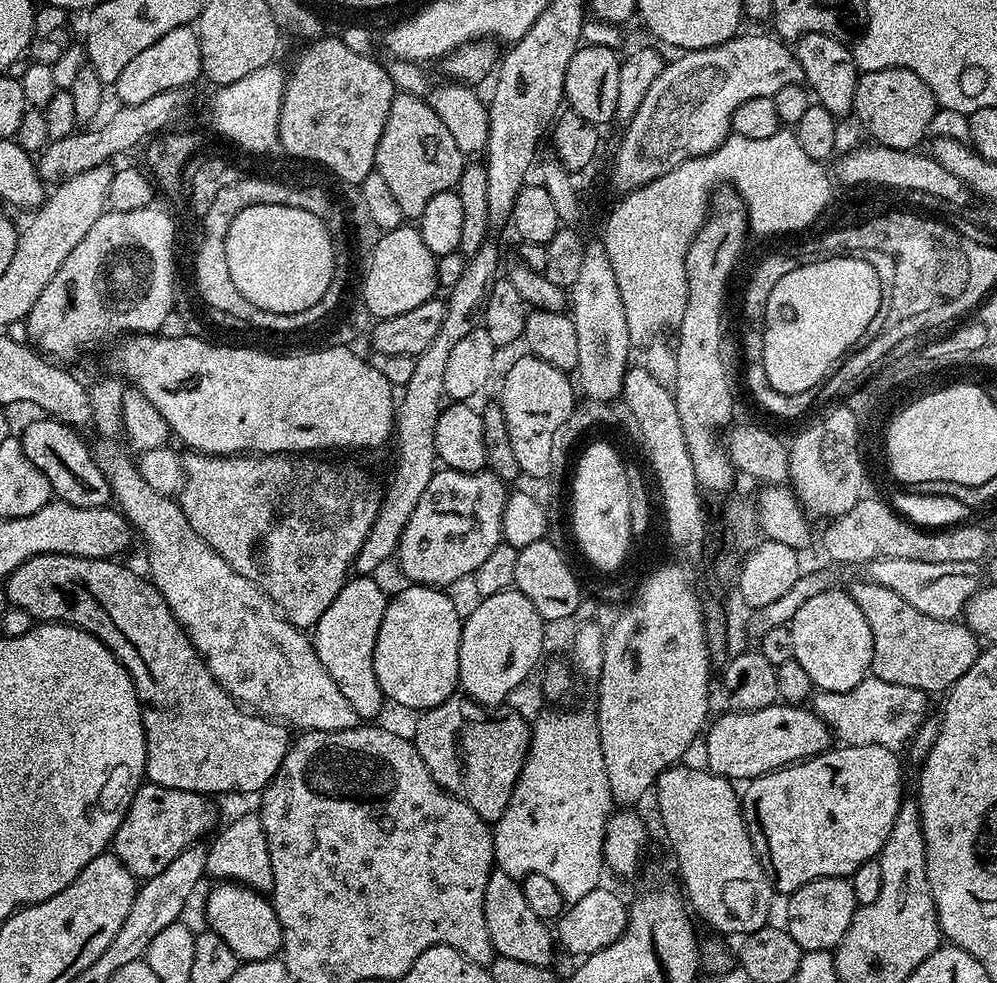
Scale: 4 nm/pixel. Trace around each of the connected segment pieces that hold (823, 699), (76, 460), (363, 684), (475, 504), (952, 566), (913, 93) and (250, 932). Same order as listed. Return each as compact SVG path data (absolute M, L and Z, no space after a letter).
M869 675L854 690L845 692L821 692L817 691L810 701L810 707L816 715L828 724L834 733L835 739L844 746L870 746L877 744L883 748L900 750L907 745L913 734L924 724L928 712L929 693L922 690L914 690L914 686L898 686L898 682L882 682L882 678Z
M42 419L44 420L30 421L25 426L24 433L19 433L18 439L26 458L30 458L30 462L34 462L34 466L38 466L38 470L42 470L42 474L46 474L46 478L52 487L53 497L57 501L73 504L74 506L86 506L87 508L105 507L112 500L112 491L102 474L102 470L98 470L93 449L89 445L88 448L84 445L83 438L79 436L81 433L75 427L64 424L58 419Z
M353 575L342 586L338 598L330 602L330 610L318 618L314 629L316 653L322 666L326 666L330 678L338 682L338 690L342 690L346 702L350 702L362 718L378 715L386 705L385 694L374 674L374 642L378 638L378 626L382 626L388 601L389 597L384 596L376 578Z
M441 467L430 478L430 486L422 490L406 530L402 530L398 561L404 571L405 581L425 586L448 586L456 584L463 576L471 577L486 562L487 556L502 542L502 510L506 510L509 485L487 470L479 472L459 472L453 468Z
M878 558L866 565L867 579L894 590L910 606L930 614L930 618L956 620L965 611L968 601L980 591L980 564L970 562L918 562L914 558Z
M887 68L863 73L856 81L854 94L854 116L861 129L868 128L871 139L884 148L897 148L903 152L919 149L920 139L929 135L932 119L936 117L938 105L930 86L905 68Z
M220 882L208 896L204 912L208 915L207 927L219 934L222 942L234 950L241 961L271 960L281 951L280 923L267 895L258 893L243 884Z

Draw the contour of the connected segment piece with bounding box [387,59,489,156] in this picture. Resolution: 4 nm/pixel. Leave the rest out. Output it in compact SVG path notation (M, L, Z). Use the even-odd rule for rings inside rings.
M393 59L387 65L391 81L394 82L397 91L408 92L421 98L426 96L429 106L445 123L446 128L454 137L454 142L458 143L458 148L466 156L472 156L478 152L483 153L487 149L489 138L489 116L485 101L482 102L477 94L470 89L473 87L453 80L442 80L442 83L432 87L426 93L430 84L421 68L423 67L417 61L406 59Z

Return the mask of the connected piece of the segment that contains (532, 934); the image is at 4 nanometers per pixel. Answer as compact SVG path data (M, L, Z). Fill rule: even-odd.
M493 867L486 884L486 927L490 929L490 942L497 956L514 958L530 966L549 967L554 960L554 936L549 925L526 903L526 894L521 881L515 876L506 874L500 868Z

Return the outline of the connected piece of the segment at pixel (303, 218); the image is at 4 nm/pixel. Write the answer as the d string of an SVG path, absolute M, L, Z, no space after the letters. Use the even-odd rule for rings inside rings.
M285 204L242 210L226 234L226 266L230 266L234 286L267 312L290 314L314 306L326 294L335 265L328 227L314 214Z

